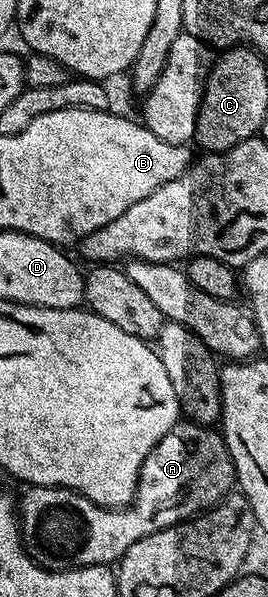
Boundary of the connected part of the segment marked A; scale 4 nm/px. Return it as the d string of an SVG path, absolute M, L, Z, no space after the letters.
M184 421L176 424L145 456L139 469L139 483L135 485L134 503L126 508L112 508L93 504L77 490L66 490L63 486L31 486L17 502L17 513L21 523L23 549L27 557L47 570L73 570L80 566L106 566L118 563L123 554L137 540L158 530L188 521L200 512L218 506L236 489L233 460L227 451L222 433L211 426Z

